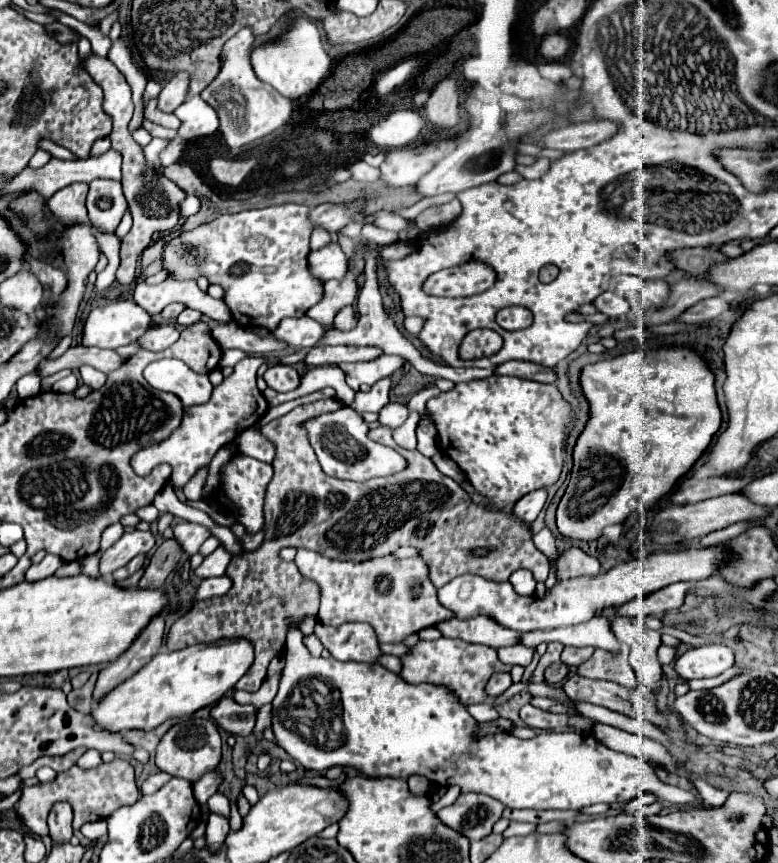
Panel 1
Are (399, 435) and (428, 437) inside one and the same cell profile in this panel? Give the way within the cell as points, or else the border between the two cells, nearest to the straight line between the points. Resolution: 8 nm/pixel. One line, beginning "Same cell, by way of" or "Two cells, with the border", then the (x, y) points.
Two cells, with the border (415, 450), (417, 445), (416, 429), (422, 415)

